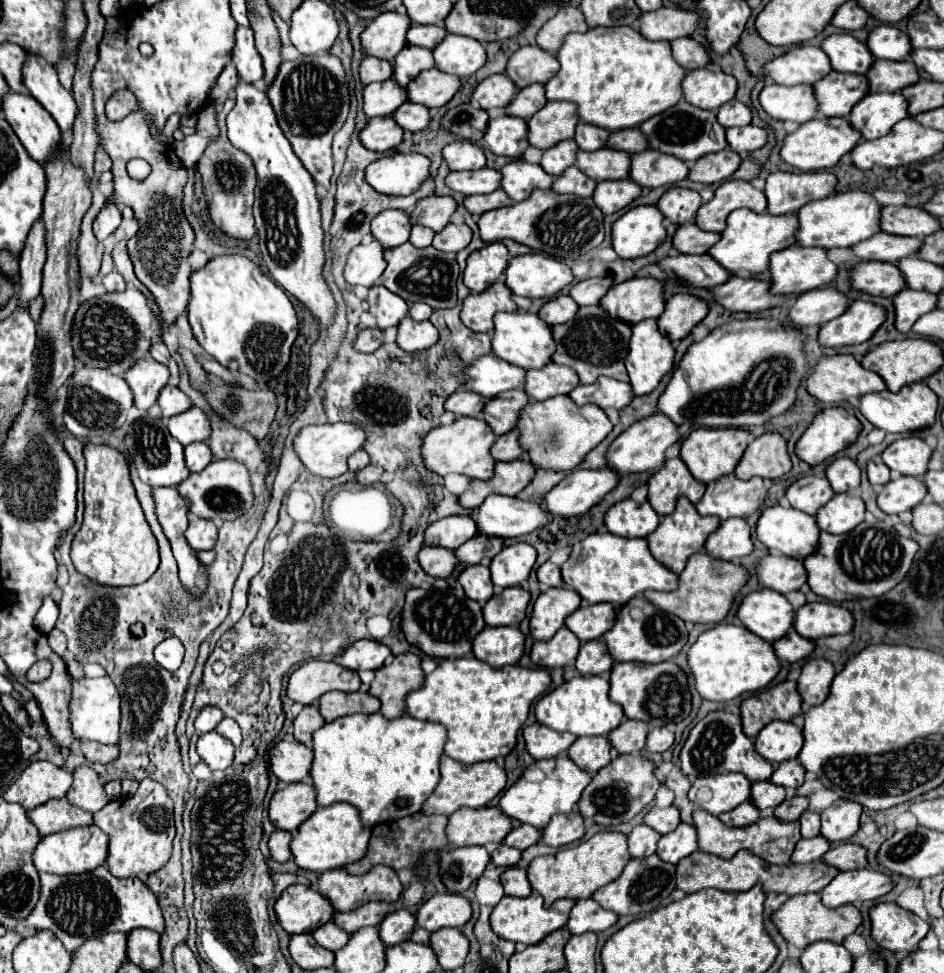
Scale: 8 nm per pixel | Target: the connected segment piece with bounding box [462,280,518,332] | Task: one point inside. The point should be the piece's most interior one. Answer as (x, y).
(480, 308)

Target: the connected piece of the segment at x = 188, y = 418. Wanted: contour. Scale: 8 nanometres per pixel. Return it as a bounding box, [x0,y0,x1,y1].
[168,408,212,446]

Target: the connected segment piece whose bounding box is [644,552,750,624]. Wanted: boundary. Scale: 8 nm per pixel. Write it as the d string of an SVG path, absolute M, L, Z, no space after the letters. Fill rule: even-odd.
M700 552L700 554L692 554L688 558L686 570L680 574L678 590L674 590L674 592L648 590L644 596L648 600L652 600L658 608L662 608L664 612L674 614L674 616L682 618L684 622L718 624L728 616L736 594L748 582L748 578L750 578L750 574L746 572L744 566L734 564L734 562L726 562L726 560L718 560L718 558L712 558L704 552Z

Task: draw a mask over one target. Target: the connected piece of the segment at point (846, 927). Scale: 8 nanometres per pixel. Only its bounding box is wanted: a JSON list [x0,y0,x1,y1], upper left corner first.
[772,894,862,950]

